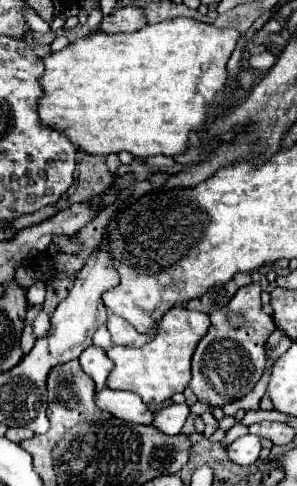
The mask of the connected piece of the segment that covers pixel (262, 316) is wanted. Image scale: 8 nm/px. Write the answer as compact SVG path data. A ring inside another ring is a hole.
M251 282L241 288L225 310L217 310L211 314L211 328L207 336L197 344L193 354L193 378L189 388L199 398L199 402L209 406L223 406L235 400L241 400L245 394L253 390L259 382L265 368L265 342L269 334L275 330L275 322L269 314L263 312L261 304L261 288ZM227 312L237 312L243 316L243 326L235 328L227 320Z

